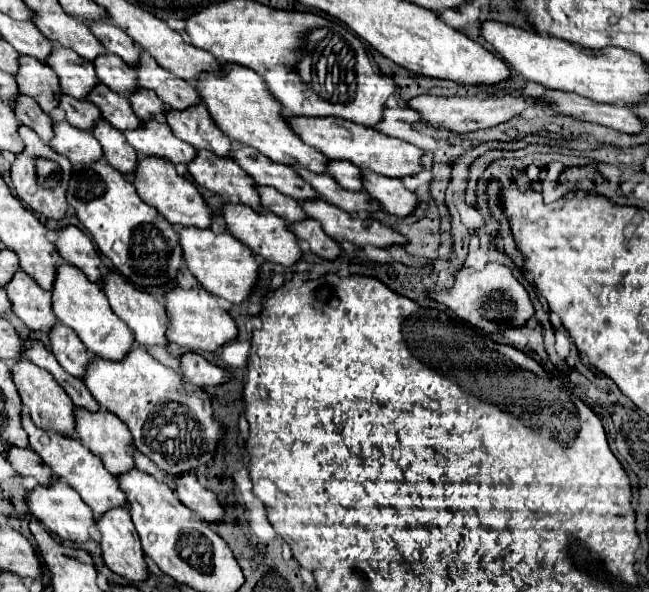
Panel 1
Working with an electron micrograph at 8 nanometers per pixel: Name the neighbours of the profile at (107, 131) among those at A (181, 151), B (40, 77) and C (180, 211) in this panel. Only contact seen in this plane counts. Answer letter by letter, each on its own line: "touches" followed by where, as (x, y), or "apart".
A: touches (130, 144)
B: apart
C: touches (135, 166)

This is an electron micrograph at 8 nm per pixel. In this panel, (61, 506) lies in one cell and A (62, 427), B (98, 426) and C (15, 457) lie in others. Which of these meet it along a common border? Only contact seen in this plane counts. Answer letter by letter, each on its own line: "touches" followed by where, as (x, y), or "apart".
A: apart
B: apart
C: touches (47, 483)

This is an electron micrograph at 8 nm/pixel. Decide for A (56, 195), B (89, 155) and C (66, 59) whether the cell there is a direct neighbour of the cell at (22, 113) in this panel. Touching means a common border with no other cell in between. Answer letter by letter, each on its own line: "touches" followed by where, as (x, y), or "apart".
A: touches (35, 132)
B: touches (52, 132)
C: apart

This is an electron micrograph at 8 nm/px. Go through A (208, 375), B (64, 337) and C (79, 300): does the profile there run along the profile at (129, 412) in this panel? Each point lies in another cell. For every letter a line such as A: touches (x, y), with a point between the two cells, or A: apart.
A: touches (183, 377)
B: touches (86, 365)
C: touches (110, 358)

